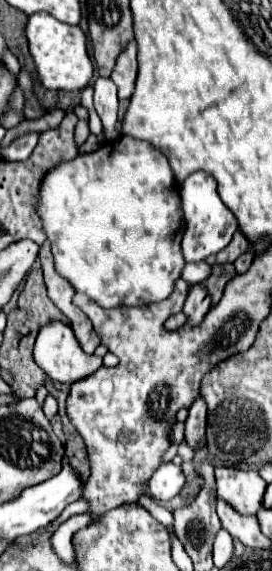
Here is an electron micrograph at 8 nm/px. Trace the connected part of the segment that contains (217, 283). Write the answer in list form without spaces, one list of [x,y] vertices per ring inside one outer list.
[[[231,263],[213,265],[213,273],[209,275],[207,281],[203,281],[203,285],[209,289],[209,295],[211,295],[211,299],[213,299],[213,305],[219,303],[227,281],[231,281],[235,275],[237,275],[237,273],[235,273],[235,267],[233,267]]]

